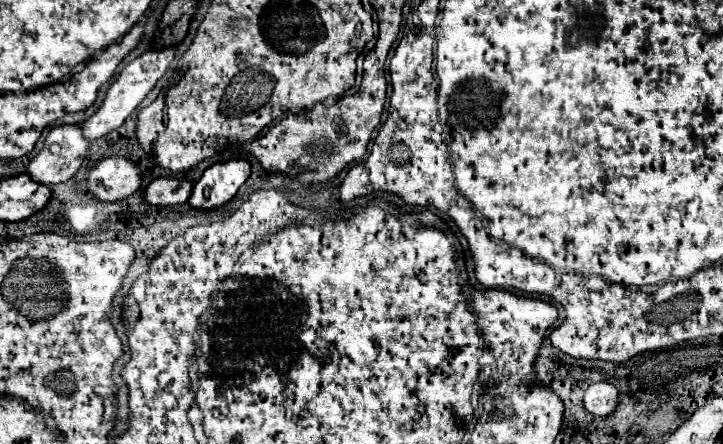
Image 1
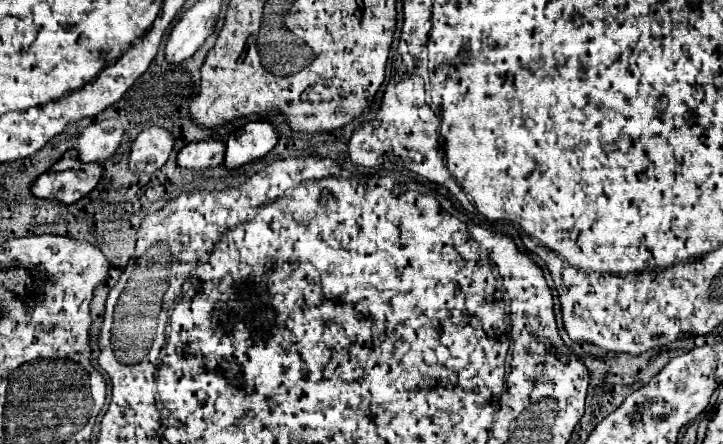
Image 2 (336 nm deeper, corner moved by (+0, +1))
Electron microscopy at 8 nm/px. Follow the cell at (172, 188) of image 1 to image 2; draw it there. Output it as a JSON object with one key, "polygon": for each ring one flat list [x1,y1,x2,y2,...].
{"polygon":[[204,140,204,142,190,142,178,152,178,166,180,168,214,168,224,162,226,144,220,140]]}

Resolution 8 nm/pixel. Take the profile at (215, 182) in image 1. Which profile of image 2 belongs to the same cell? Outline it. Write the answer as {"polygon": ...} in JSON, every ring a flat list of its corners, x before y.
{"polygon":[[264,120,248,122,234,130,226,142,226,166,238,168,266,156,278,142,278,130]]}

